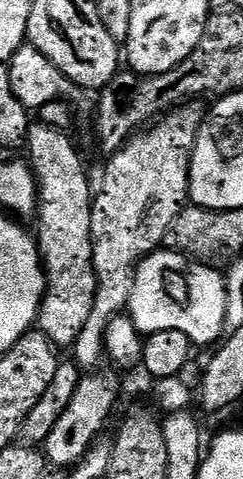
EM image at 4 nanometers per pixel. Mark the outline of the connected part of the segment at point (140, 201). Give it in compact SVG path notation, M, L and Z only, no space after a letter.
M195 100L166 111L153 125L139 130L120 150L109 155L107 162L110 163L102 174L102 183L99 186L97 183L96 193L93 195L90 231L98 287L92 312L88 312L88 320L84 323L84 332L80 332L72 347L73 361L77 362L79 367L94 368L101 363L98 361L103 361L106 352L106 329L113 318L119 317L129 307L135 270L144 258L165 243L168 228L172 228L172 220L176 220L176 216L187 205L190 196L190 161L204 121L202 105L201 101Z

